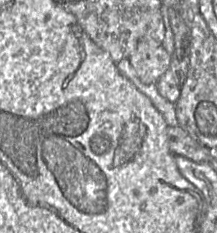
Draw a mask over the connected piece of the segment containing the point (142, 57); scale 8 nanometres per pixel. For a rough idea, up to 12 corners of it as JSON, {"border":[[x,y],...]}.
{"border":[[142,40],[128,58],[140,80],[156,84],[170,55]]}

